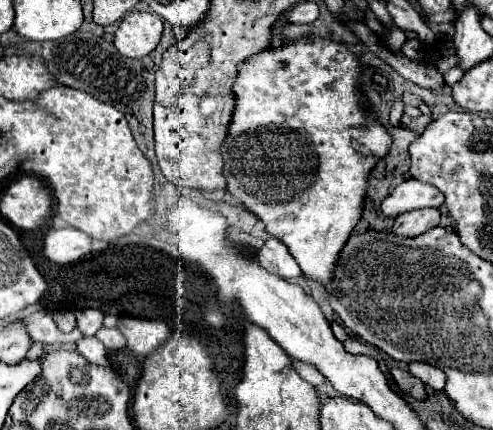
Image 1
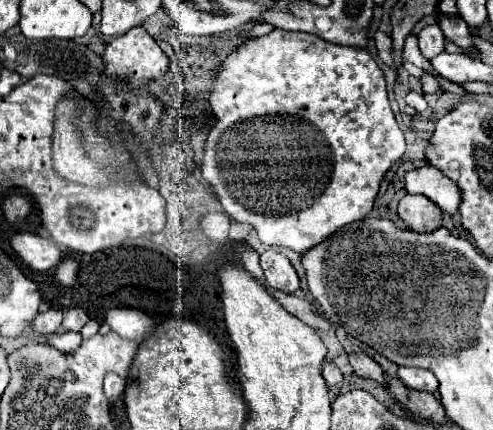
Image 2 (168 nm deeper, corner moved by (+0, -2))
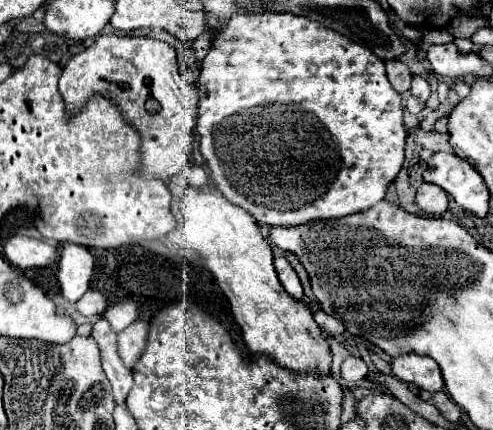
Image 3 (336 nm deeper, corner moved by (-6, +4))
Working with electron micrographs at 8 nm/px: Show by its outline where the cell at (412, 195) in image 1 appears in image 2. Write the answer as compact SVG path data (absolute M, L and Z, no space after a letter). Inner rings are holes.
M424 164L422 168L410 170L406 174L406 190L410 194L422 194L440 206L442 212L456 214L462 202L458 192L458 184L454 184L446 174L438 172L432 164Z

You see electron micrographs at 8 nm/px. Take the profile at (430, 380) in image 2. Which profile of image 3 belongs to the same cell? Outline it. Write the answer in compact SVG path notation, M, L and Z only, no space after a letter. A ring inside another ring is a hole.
M416 354L398 356L392 360L392 372L398 380L412 382L428 392L438 392L444 388L444 378L436 362L432 362L432 358L424 358Z

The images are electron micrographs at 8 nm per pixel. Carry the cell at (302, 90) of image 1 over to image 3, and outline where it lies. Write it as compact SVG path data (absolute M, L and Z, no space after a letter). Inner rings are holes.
M234 14L228 24L216 32L210 52L200 66L200 100L198 100L198 134L200 134L200 152L208 162L212 172L212 182L224 194L226 200L244 208L260 224L268 226L302 226L312 220L328 220L336 216L348 216L354 212L364 212L378 204L388 184L398 176L404 162L404 144L406 128L402 124L402 98L392 88L386 78L384 60L380 60L372 50L354 44L350 38L312 22L310 18L300 18L294 14Z

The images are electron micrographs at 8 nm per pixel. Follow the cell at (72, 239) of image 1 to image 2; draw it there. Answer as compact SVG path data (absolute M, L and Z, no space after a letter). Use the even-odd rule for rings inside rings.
M30 232L14 234L10 246L24 266L38 272L52 270L62 258L62 250L50 238L42 238Z

